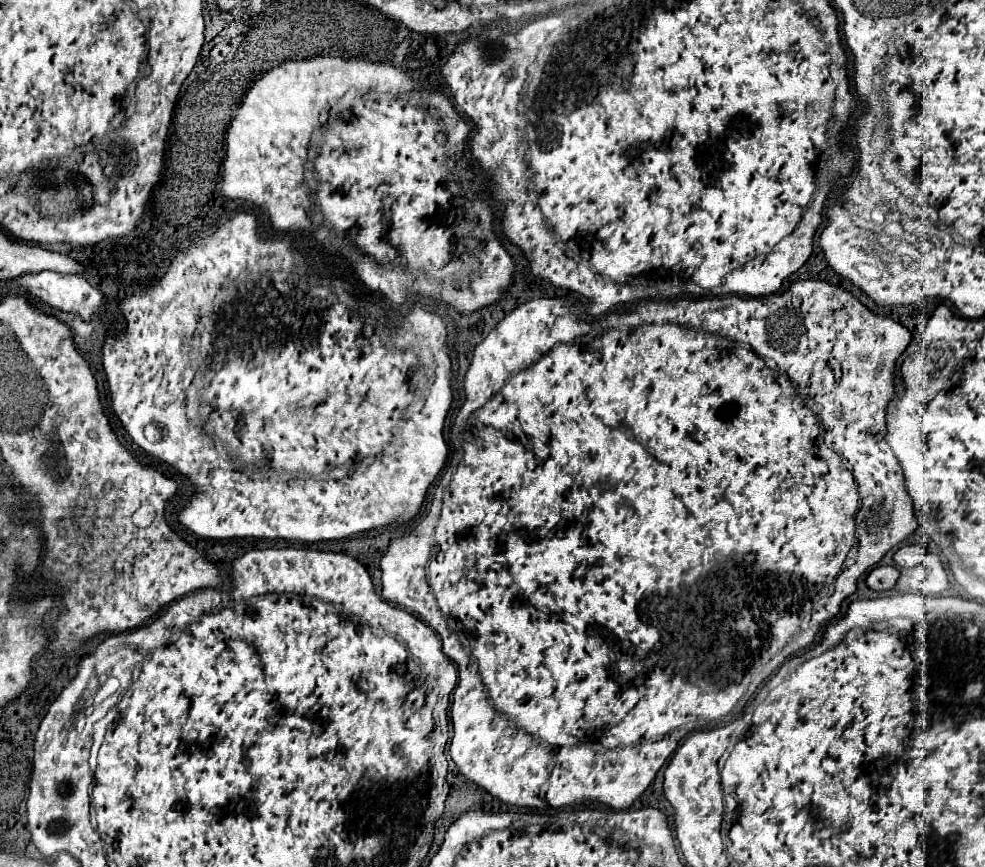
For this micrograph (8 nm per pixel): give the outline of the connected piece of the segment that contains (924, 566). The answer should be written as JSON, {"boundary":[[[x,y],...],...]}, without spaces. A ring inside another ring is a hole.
{"boundary":[[[927,553],[923,563],[911,569],[911,579],[909,585],[913,593],[923,593],[923,595],[937,595],[947,589],[947,573],[941,563],[941,559],[933,553]]]}

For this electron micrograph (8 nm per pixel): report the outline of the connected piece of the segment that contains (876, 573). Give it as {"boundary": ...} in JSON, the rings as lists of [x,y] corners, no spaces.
{"boundary":[[[875,567],[875,569],[867,575],[865,583],[867,583],[869,589],[885,591],[885,589],[891,589],[891,587],[895,585],[897,577],[899,577],[897,567]]]}

